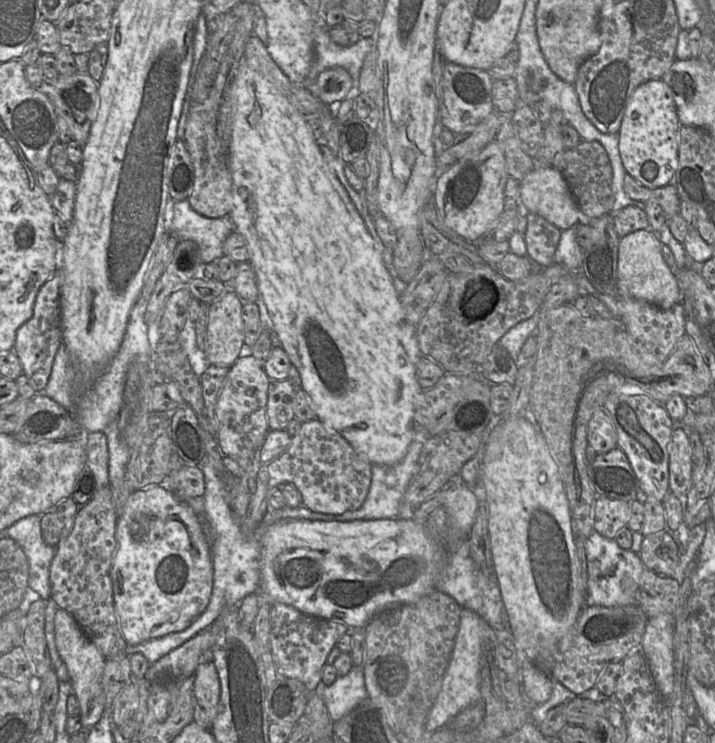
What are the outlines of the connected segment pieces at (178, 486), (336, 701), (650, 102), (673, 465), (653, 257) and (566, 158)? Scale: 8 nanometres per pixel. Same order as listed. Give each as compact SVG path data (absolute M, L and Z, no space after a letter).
M183 466L171 471L160 485L174 491L182 497L202 497L205 492L205 479L198 466Z
M353 666L346 675L342 677L338 676L333 684L329 686L320 686L316 691L320 693L332 721L336 722L340 720L367 698L362 666Z
M662 79L639 85L629 98L618 132L619 151L626 172L650 189L673 184L678 168L681 126L672 91Z
M676 425L672 433L669 455L669 489L684 497L691 486L693 464L688 430Z
M651 229L631 232L620 239L617 265L617 295L642 300L662 309L681 303L679 282L665 262L661 241Z
M582 140L575 148L565 149L557 154L552 167L562 172L583 214L590 218L609 215L615 201L612 191L613 169L601 143Z

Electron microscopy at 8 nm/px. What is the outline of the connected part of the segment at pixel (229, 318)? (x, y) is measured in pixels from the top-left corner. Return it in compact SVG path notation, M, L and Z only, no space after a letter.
M230 288L220 299L209 304L205 354L209 364L231 367L244 352L243 303Z

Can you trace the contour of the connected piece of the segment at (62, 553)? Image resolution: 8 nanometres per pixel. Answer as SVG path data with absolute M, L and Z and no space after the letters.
M97 485L93 498L78 508L73 530L56 546L50 565L51 599L76 620L106 659L126 656L128 647L115 611L110 575L117 548L117 519L111 488Z

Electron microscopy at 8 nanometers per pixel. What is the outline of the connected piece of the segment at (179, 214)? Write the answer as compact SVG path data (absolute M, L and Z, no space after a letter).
M188 200L175 201L171 211L170 230L179 240L194 241L202 264L223 257L223 243L235 228L229 218L206 218L195 212Z

